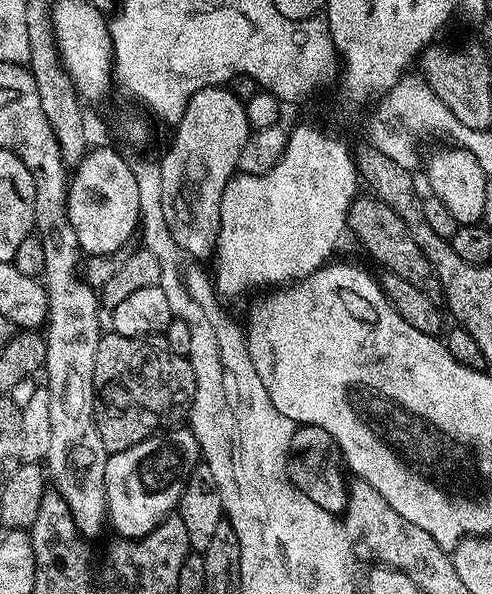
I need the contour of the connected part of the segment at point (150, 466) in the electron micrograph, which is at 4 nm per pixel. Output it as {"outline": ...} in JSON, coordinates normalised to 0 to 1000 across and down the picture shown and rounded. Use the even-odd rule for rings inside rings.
{"outline":[[[341,721],[272,747],[272,754],[222,763],[211,820],[226,891],[230,886],[252,909],[299,902],[364,854],[382,803],[409,771],[402,741],[382,721]]]}

